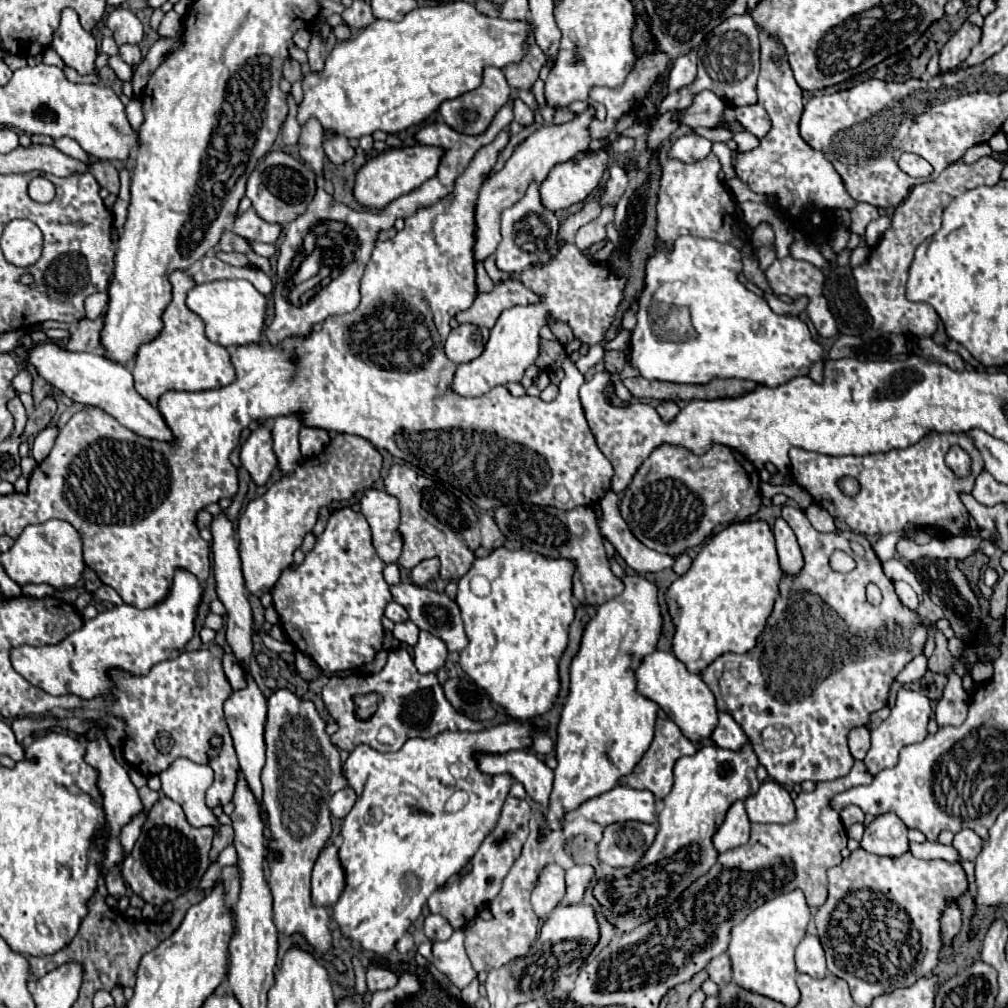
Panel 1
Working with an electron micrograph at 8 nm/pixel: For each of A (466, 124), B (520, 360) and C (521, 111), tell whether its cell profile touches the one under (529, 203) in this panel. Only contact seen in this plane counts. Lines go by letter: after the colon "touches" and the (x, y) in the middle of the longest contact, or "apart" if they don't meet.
A: apart
B: touches (531, 264)
C: apart

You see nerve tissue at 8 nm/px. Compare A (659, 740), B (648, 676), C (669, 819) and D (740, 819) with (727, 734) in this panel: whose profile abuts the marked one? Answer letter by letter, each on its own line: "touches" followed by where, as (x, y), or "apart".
A: apart
B: touches (714, 727)
C: touches (729, 748)
D: apart

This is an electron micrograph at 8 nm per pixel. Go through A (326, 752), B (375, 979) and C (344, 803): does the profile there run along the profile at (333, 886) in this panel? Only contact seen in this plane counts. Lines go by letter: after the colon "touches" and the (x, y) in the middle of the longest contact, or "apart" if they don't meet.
A: touches (311, 876)
B: apart
C: apart

